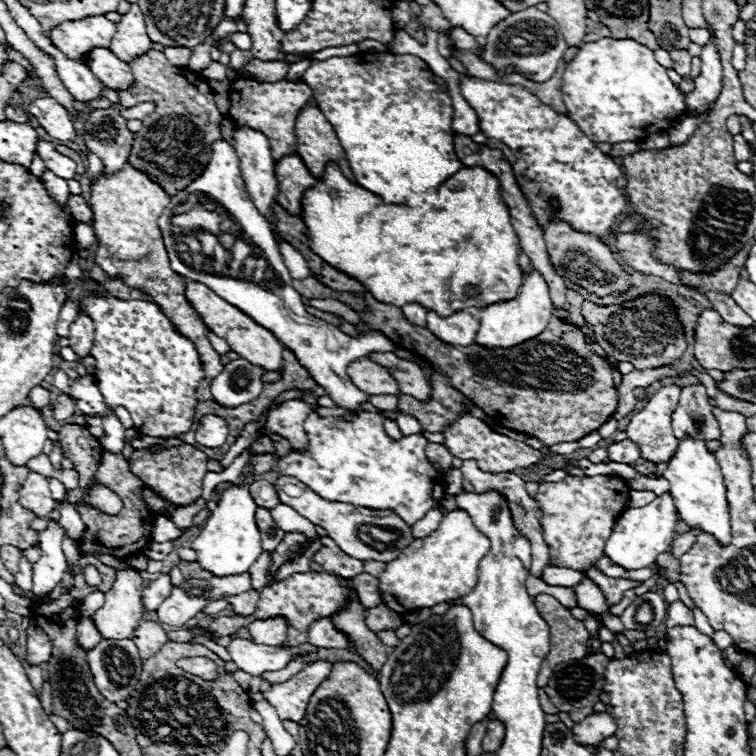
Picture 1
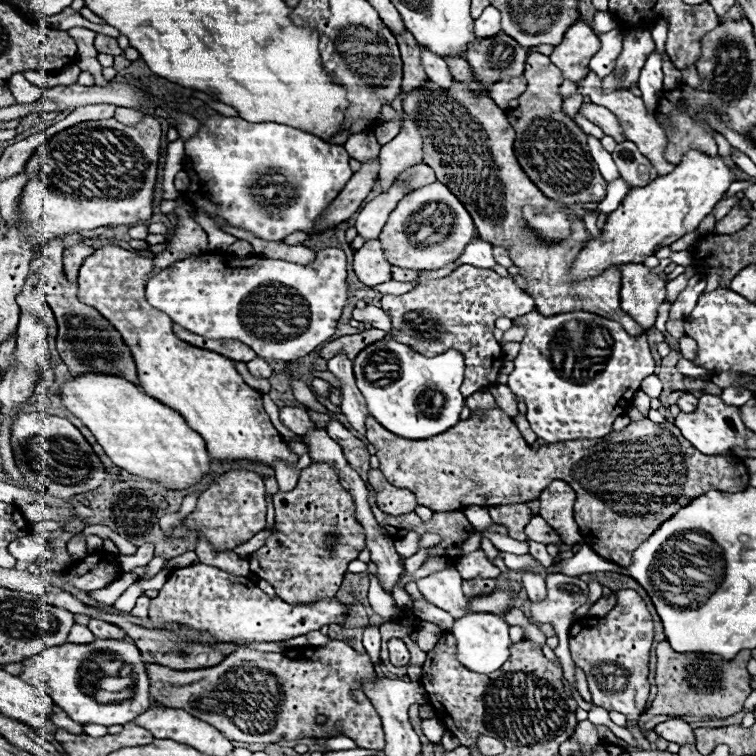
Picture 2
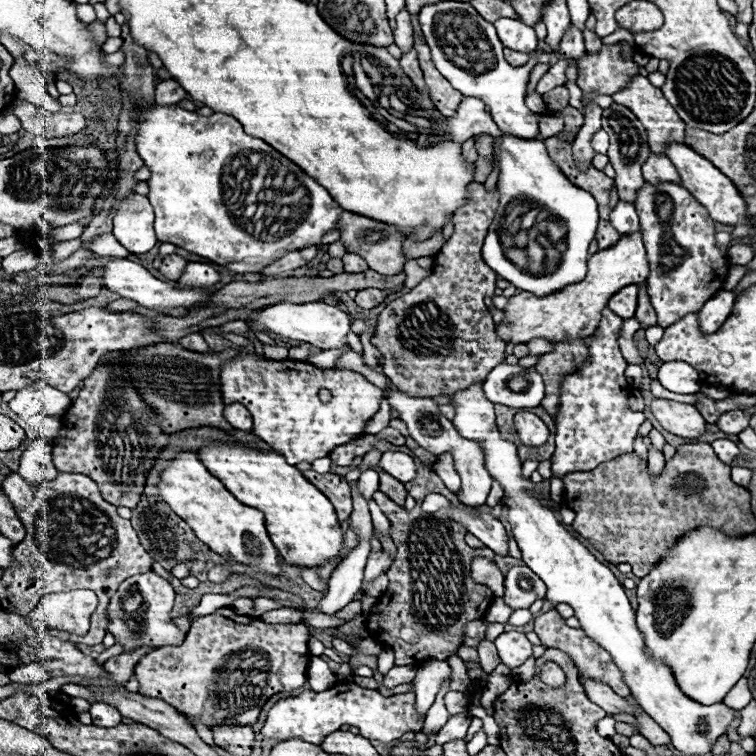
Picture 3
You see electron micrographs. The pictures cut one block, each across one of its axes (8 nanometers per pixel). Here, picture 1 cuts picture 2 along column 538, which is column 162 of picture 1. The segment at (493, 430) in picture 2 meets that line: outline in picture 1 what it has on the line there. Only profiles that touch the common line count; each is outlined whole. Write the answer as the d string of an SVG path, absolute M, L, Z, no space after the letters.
M190 444L164 448L158 452L140 448L140 450L134 450L132 456L128 458L130 472L134 476L138 476L140 480L144 480L144 484L148 484L148 488L156 490L162 498L168 498L176 506L188 506L202 496L202 484L204 484L204 476L208 472L206 462L208 462L208 456Z

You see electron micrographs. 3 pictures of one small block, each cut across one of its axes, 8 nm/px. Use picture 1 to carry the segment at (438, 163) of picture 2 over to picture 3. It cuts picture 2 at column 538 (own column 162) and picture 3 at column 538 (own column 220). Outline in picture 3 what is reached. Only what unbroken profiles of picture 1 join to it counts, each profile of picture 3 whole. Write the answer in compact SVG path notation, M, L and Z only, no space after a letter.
M566 340L554 342L554 352L542 354L536 370L544 376L546 382L546 396L542 400L542 408L556 418L560 408L560 386L564 378L576 372L588 358L588 350L582 340Z

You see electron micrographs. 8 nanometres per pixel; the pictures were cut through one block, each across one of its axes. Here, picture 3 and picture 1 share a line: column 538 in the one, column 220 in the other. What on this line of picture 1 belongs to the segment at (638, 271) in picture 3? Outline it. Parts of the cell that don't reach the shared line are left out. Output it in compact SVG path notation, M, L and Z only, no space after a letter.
M186 280L186 300L192 304L192 308L200 314L200 318L204 320L204 324L220 338L224 338L230 346L230 350L238 352L240 358L256 364L256 366L262 366L266 370L280 370L282 368L282 352L284 352L284 346L278 342L278 338L262 328L260 324L256 324L250 316L246 316L244 312L240 312L236 306L228 304L224 298L220 298L218 294L214 294L208 286L200 284L200 282L194 282L194 280Z

